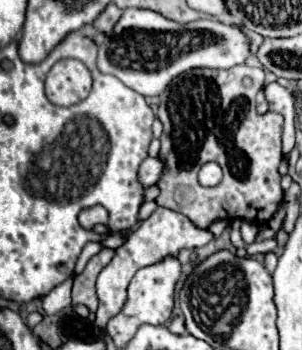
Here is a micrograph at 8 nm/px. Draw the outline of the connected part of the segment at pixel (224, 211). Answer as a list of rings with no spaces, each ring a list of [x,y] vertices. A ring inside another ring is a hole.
[[[238,65],[228,71],[204,67],[190,69],[170,81],[170,85],[160,95],[160,109],[158,109],[158,119],[164,125],[164,133],[160,137],[162,143],[160,159],[164,161],[164,175],[162,181],[158,181],[160,187],[160,195],[156,199],[158,205],[170,207],[172,211],[186,215],[190,221],[194,221],[198,227],[204,229],[210,227],[210,223],[216,219],[236,219],[236,217],[260,225],[276,213],[284,197],[278,175],[278,167],[282,163],[284,117],[274,111],[268,111],[264,115],[256,111],[256,91],[260,89],[262,83],[264,71],[248,65]],[[244,77],[248,77],[252,85],[244,85]],[[208,161],[220,163],[224,171],[224,179],[216,187],[202,187],[196,177],[198,169]]]

